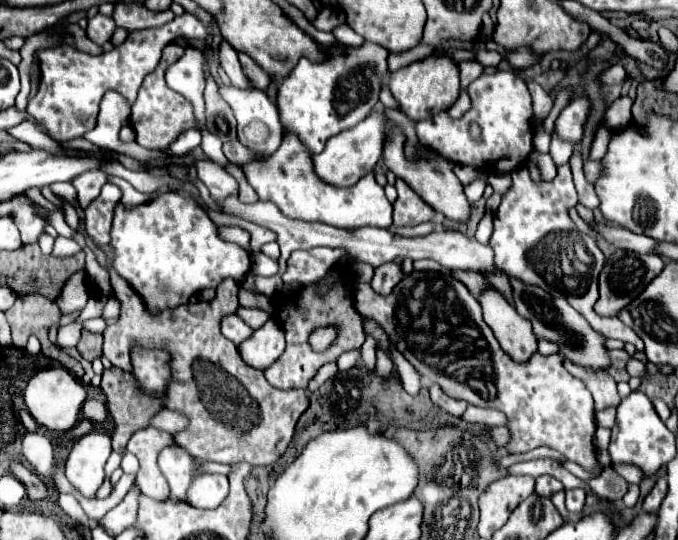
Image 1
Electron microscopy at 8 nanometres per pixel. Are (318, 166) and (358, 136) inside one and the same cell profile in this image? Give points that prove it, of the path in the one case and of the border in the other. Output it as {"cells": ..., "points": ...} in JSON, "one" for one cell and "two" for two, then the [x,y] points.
{"cells":"one","points":[[337,146]]}

